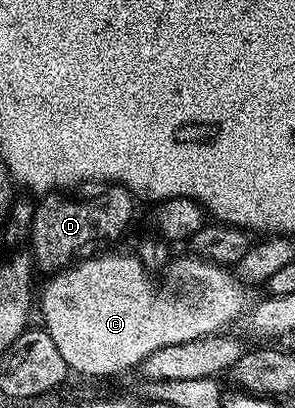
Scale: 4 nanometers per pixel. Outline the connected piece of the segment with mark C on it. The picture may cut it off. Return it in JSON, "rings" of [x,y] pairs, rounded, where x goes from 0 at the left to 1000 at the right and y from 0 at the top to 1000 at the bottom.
{"rings":[[[383,613],[356,615],[349,623],[329,623],[295,630],[254,647],[241,657],[214,659],[173,679],[176,686],[149,706],[149,718],[132,718],[129,725],[129,765],[149,772],[142,801],[149,811],[169,819],[169,828],[183,828],[183,848],[197,848],[210,877],[224,885],[224,897],[247,914],[275,912],[285,922],[393,922],[403,912],[434,912],[471,904],[478,887],[522,868],[522,858],[536,858],[549,848],[590,848],[603,838],[658,838],[658,828],[685,828],[688,824],[725,824],[763,811],[769,794],[786,794],[800,782],[824,777],[844,762],[847,743],[841,745],[844,708],[807,684],[797,664],[776,662],[756,647],[725,647],[712,637],[692,635],[675,623],[634,623],[637,627],[610,627],[573,635],[563,654],[553,659],[542,696],[525,686],[519,669],[488,654],[471,627],[420,618],[380,618]]]}

